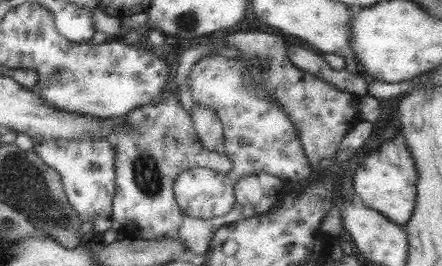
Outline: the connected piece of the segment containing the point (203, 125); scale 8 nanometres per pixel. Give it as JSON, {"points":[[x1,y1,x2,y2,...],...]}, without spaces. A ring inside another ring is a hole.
{"points":[[195,105,191,112,192,125,202,148,215,152,217,140,223,137,223,123,215,112,207,107]]}

